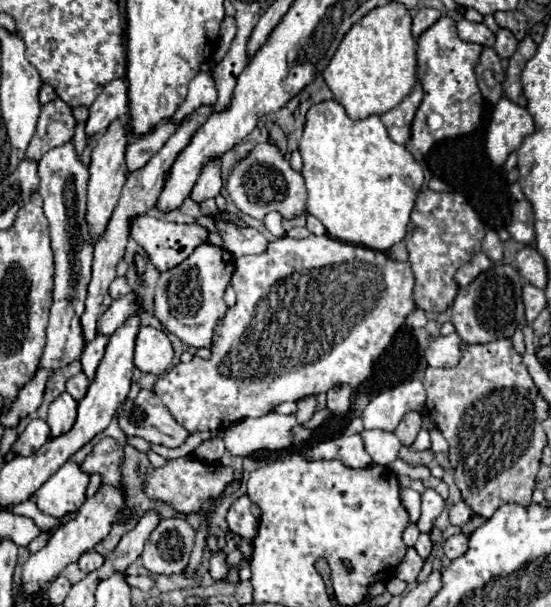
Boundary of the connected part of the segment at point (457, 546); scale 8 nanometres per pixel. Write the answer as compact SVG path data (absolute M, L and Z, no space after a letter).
M458 533L458 535L452 535L444 541L442 545L442 551L448 559L456 559L460 555L464 555L464 551L468 551L468 537L464 533Z

